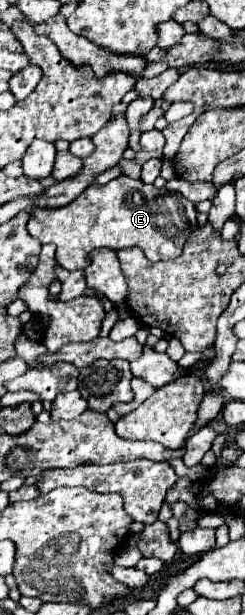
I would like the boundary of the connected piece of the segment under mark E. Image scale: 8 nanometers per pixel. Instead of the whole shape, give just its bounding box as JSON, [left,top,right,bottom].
[28,175,196,271]

